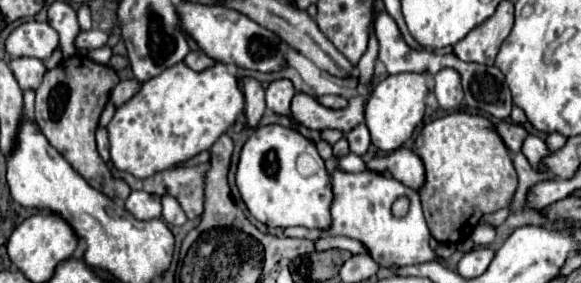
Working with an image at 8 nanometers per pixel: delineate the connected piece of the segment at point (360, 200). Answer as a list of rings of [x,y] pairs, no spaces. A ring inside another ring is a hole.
[[[336,168],[332,172],[334,185],[334,203],[332,203],[332,227],[326,231],[318,229],[284,229],[286,237],[302,237],[302,239],[318,239],[324,235],[346,235],[358,239],[370,253],[370,257],[380,267],[398,267],[398,265],[418,265],[432,261],[436,253],[430,249],[430,231],[422,215],[418,193],[396,179],[388,179],[380,173],[362,171],[362,173],[342,173]],[[398,197],[410,197],[410,211],[402,219],[396,219],[390,211],[392,203]]]

